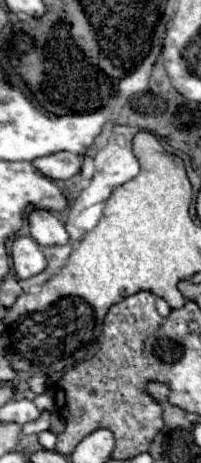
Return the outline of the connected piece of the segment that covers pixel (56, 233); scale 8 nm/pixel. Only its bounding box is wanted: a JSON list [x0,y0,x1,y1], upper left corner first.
[27,209,69,245]

